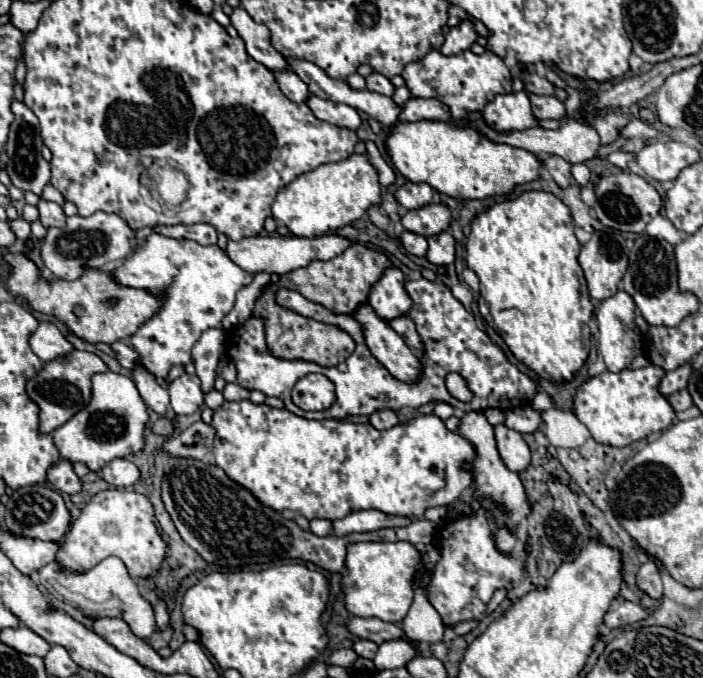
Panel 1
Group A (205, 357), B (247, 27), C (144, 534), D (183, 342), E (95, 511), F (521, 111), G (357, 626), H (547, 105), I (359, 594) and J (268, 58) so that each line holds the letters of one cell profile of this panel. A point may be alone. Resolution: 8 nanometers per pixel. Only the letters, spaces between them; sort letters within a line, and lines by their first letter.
A
B J
C E
D
F
G
H
I

